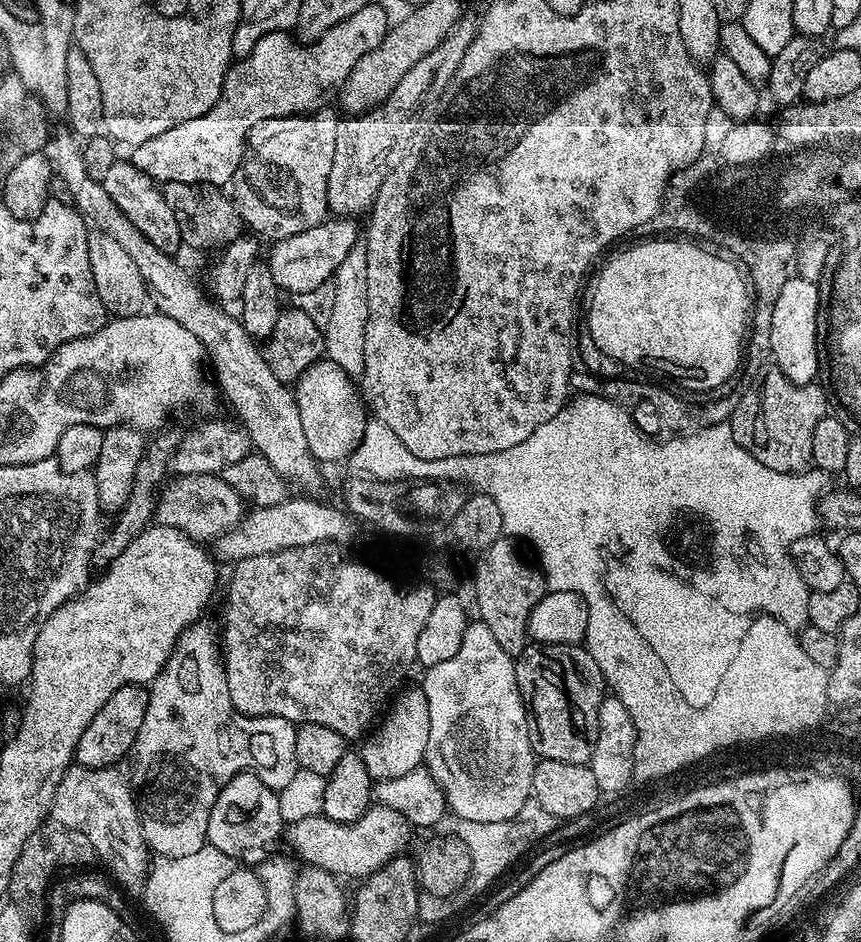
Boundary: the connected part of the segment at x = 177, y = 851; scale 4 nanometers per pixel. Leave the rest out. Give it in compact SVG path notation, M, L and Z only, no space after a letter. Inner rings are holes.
M197 622L189 626L189 628L176 639L174 650L170 654L170 658L156 679L150 685L148 694L148 705L146 706L146 718L142 722L142 730L138 730L138 738L134 749L134 757L136 756L136 780L137 785L144 784L144 789L138 792L139 813L141 815L141 828L144 831L145 842L149 849L156 856L165 856L166 858L187 858L190 854L198 854L208 844L208 823L210 822L210 812L214 810L214 804L218 802L218 796L222 794L222 790L226 785L238 775L239 772L255 770L260 780L266 786L274 789L285 788L290 783L290 778L294 778L294 774L298 770L296 762L296 751L294 750L294 738L296 737L297 725L287 722L268 722L264 728L264 740L256 740L256 736L244 724L232 724L232 716L234 717L234 709L232 699L228 693L228 683L226 682L226 670L224 669L224 661L222 659L222 644L218 639L218 632L211 628L205 622Z

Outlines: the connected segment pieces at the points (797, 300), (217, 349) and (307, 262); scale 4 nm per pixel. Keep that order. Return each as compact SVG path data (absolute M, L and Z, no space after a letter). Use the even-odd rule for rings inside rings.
M799 274L793 275L782 286L774 302L774 318L770 318L770 353L775 367L779 368L790 382L811 384L817 379L816 371L822 368L822 310L820 314L820 288L814 281L807 281Z
M203 291L192 292L192 296L188 296L188 308L184 308L182 326L186 326L198 342L202 342L211 367L212 364L216 367L215 383L222 396L232 403L233 410L240 415L239 423L248 433L251 447L264 456L289 485L296 487L297 484L304 494L315 493L312 491L320 484L322 468L307 448L293 389L274 378L274 370L270 370L264 360L261 345L243 328L241 321L228 312L231 311L213 302Z
M328 218L302 234L275 241L266 261L278 288L285 293L288 291L296 296L304 296L307 292L318 291L323 284L325 287L335 276L338 266L342 266L346 254L350 254L350 250L358 242L356 223L352 218Z

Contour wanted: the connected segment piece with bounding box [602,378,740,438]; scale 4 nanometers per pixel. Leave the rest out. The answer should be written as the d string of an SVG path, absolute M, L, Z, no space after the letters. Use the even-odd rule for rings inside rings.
M608 378L603 381L604 389L602 389L602 395L604 399L614 402L619 408L624 408L625 411L632 414L632 421L639 426L640 431L649 438L675 438L678 436L689 436L695 432L701 432L706 430L710 426L715 424L723 424L731 421L734 410L738 406L740 401L739 395L733 394L733 396L724 396L721 400L712 400L709 404L691 404L688 399L683 395L675 396L672 392L667 392L664 387L656 382L648 382L652 384L639 384L636 380L624 380L625 378Z

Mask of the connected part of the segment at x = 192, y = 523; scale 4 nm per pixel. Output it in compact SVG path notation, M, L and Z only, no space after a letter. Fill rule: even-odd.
M195 472L189 476L177 475L175 479L165 483L156 501L155 523L177 528L178 531L185 532L191 540L212 542L217 536L223 536L231 528L237 527L244 519L245 501L226 483L223 475Z

